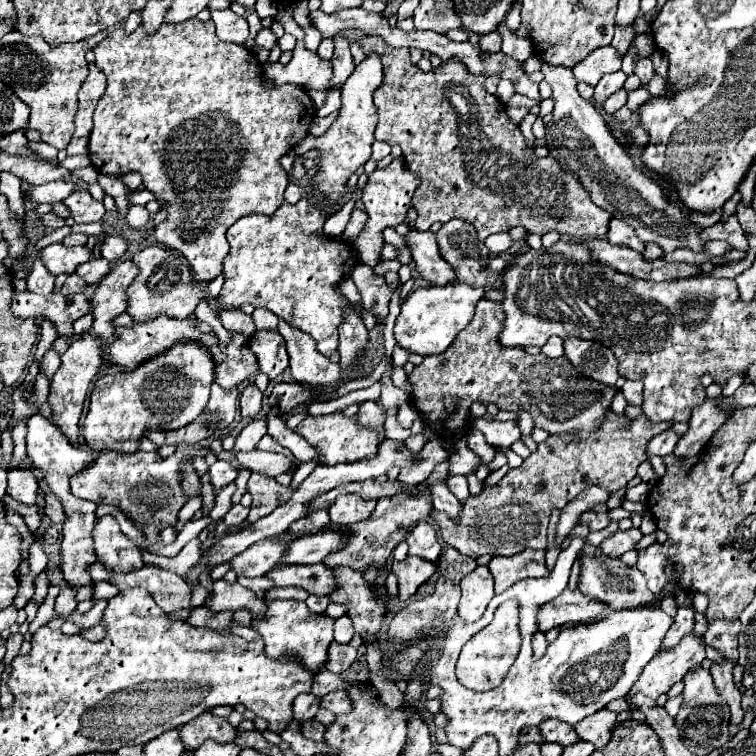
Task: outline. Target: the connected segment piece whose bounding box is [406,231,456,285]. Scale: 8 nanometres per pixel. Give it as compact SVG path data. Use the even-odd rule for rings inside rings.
M410 231L406 239L416 263L416 271L424 279L428 279L432 285L448 285L456 281L456 271L440 257L436 235L432 231Z

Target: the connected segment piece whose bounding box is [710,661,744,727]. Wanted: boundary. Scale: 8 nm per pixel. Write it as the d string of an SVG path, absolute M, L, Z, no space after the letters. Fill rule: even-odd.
M728 661L728 663L720 663L720 665L712 665L710 667L710 673L714 677L714 687L718 691L720 697L726 699L728 707L730 707L730 725L734 727L740 727L742 725L742 719L744 719L744 711L740 707L740 699L742 699L742 693L734 687L734 679L732 679L732 667L734 663Z

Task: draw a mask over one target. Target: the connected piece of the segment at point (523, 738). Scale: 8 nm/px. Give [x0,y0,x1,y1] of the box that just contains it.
[520,727,544,743]

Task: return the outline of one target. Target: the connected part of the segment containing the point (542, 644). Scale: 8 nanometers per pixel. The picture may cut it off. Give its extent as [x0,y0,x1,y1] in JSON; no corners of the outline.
[532,631,546,659]

